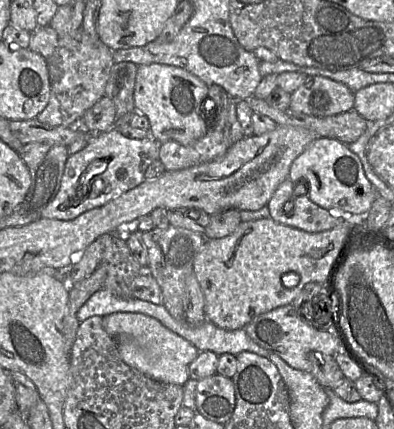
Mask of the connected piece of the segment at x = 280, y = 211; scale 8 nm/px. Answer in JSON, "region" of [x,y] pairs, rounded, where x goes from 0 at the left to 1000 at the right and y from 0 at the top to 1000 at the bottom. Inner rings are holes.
{"region":[[[731,415],[703,436],[675,480],[698,517],[784,543],[838,536],[881,510],[794,473],[769,429],[746,429]]]}

